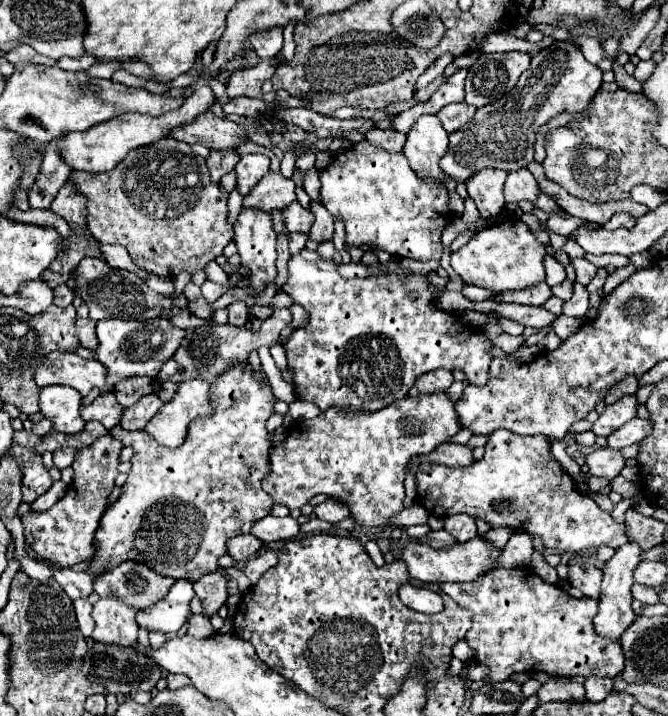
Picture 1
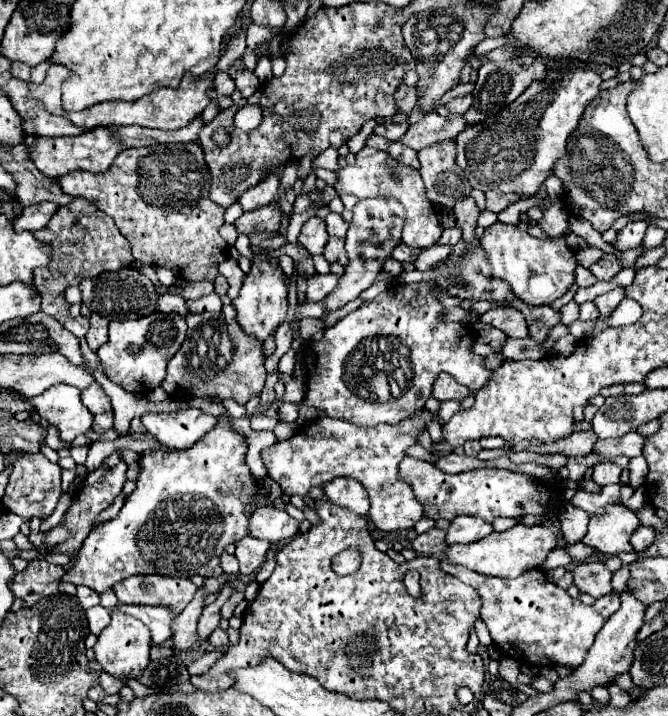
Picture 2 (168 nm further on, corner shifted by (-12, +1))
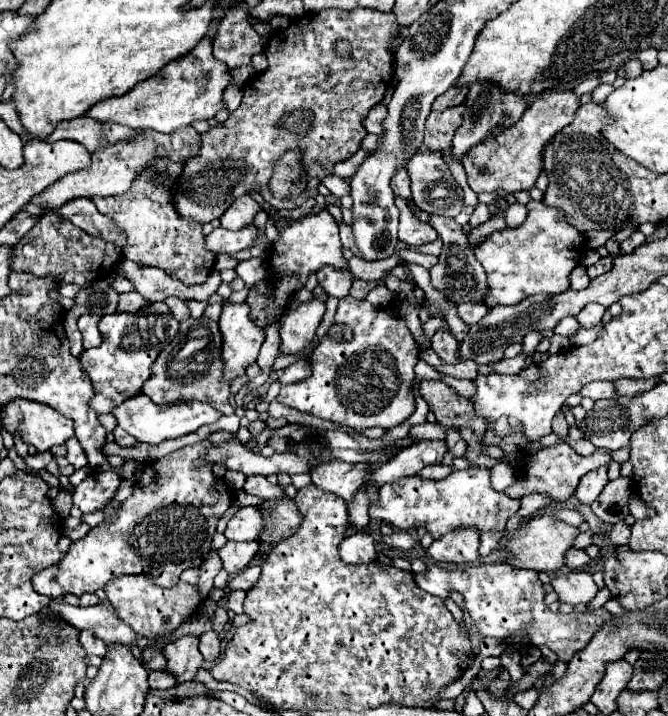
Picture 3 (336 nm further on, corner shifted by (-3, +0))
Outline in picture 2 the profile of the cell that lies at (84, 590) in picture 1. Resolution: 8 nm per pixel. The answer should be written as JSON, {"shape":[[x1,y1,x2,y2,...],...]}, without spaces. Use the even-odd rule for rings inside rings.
{"shape":[[78,586,76,596,78,596,78,600,80,600,82,608,90,608,90,606,96,606,96,604,100,602,98,592,94,592,94,590,92,590,92,588,88,588,88,586]]}

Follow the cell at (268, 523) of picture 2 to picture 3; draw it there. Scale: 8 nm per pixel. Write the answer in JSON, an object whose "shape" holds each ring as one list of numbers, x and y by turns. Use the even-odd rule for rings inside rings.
{"shape":[[241,507,229,519,225,537,229,541,257,541,259,529,263,529,263,515,255,507]]}

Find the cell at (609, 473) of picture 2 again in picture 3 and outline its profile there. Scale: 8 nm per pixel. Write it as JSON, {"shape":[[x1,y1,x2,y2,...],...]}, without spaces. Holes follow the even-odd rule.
{"shape":[[601,465,599,469,587,473,587,475,579,481,579,485,577,485,577,489,575,489,575,497,577,497,583,505,591,505,591,503,599,497,599,493,603,491,603,487,605,487,607,483,609,483,609,479,607,479,607,465]]}

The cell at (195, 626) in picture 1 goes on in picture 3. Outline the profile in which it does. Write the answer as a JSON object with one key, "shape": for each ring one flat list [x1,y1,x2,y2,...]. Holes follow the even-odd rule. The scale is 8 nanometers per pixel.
{"shape":[[215,631,203,633,199,637,199,651,201,651,201,655,203,655,205,661,215,661,219,657,219,651,221,651,219,645,221,645,221,641,219,641,219,637,217,637]]}

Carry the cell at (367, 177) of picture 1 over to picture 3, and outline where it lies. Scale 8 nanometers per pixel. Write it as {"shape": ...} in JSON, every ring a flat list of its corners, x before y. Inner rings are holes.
{"shape":[[397,197,395,205,401,209,401,219,399,219,399,241,409,245,409,247,417,247,423,243,431,243,437,239,437,231,429,225,419,221,407,207,405,199]]}

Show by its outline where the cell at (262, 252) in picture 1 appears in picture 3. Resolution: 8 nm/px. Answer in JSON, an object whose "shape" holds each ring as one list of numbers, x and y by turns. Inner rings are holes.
{"shape":[[245,303,223,305,219,329,223,337,223,377,233,381,245,375,245,369,255,363,257,353,265,341,265,329,253,325]]}

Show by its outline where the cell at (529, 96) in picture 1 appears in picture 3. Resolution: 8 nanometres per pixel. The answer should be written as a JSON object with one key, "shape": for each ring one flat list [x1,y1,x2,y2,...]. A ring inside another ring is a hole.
{"shape":[[573,91,543,93,531,103,531,107,527,107,523,117,515,125,503,129,495,139,489,139,487,143,477,145,471,153,467,153,467,157,463,159,463,167,467,171,469,187,475,193,517,193,533,189,537,175,543,169,545,143,573,121,577,107,579,99]]}

